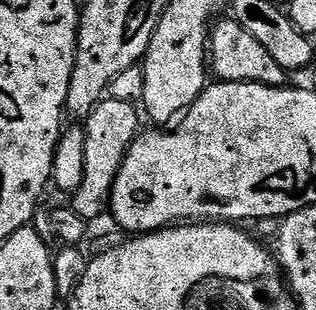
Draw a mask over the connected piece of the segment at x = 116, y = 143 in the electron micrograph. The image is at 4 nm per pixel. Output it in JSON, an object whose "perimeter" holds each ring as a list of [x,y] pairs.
{"perimeter":[[[106,97],[98,103],[88,119],[84,120],[86,157],[83,164],[83,183],[77,191],[72,192],[71,206],[75,213],[79,213],[79,217],[87,221],[106,214],[109,194],[123,157],[139,134],[136,109],[138,111],[132,102]]]}

